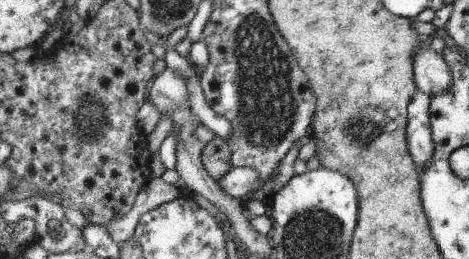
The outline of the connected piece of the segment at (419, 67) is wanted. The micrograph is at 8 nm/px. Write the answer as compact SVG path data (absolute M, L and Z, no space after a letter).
M424 39L424 44L413 58L416 90L433 97L447 94L453 84L452 71L446 61L438 55Z

